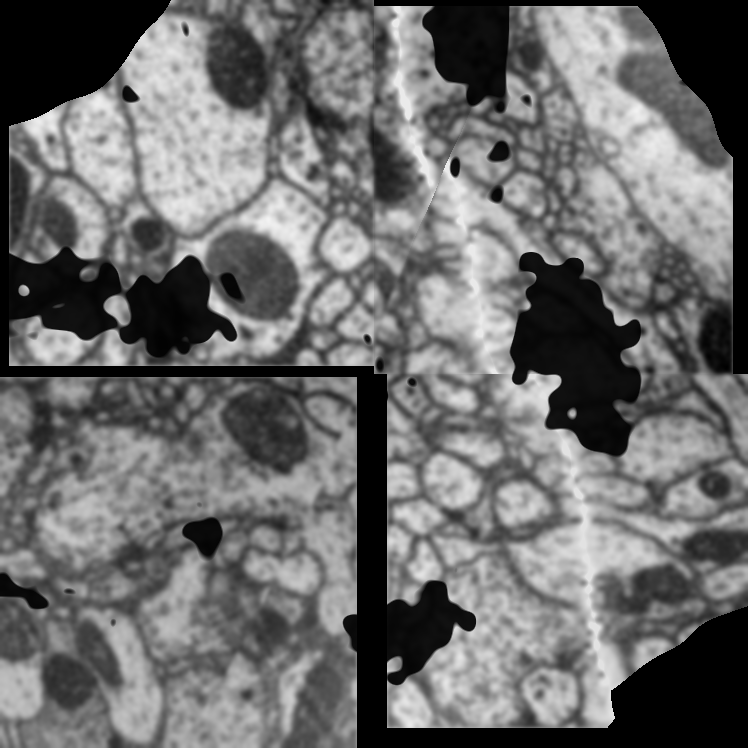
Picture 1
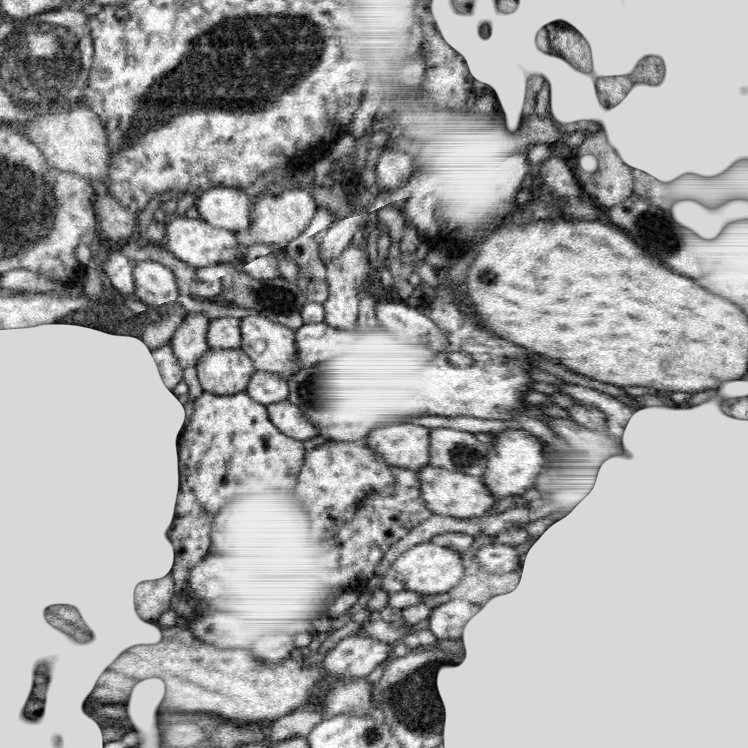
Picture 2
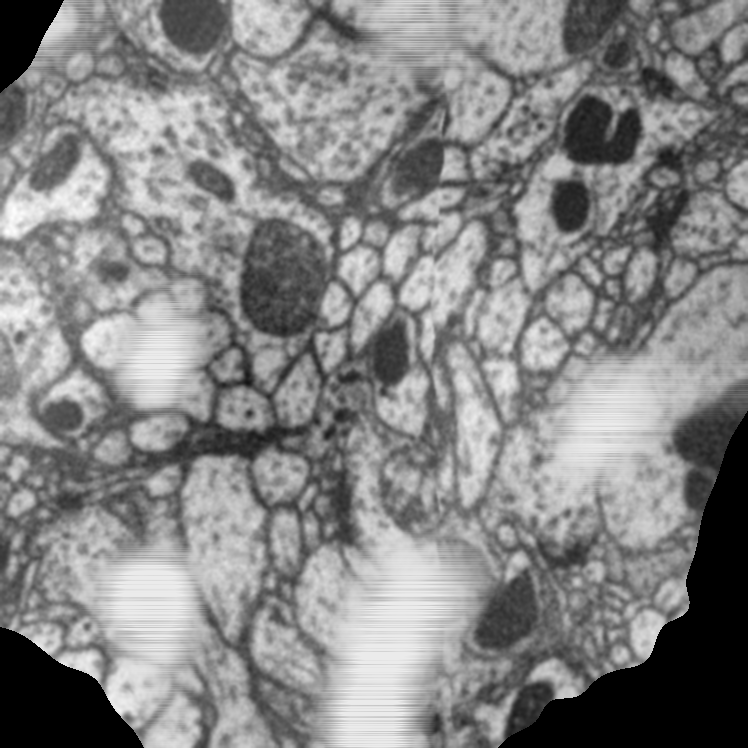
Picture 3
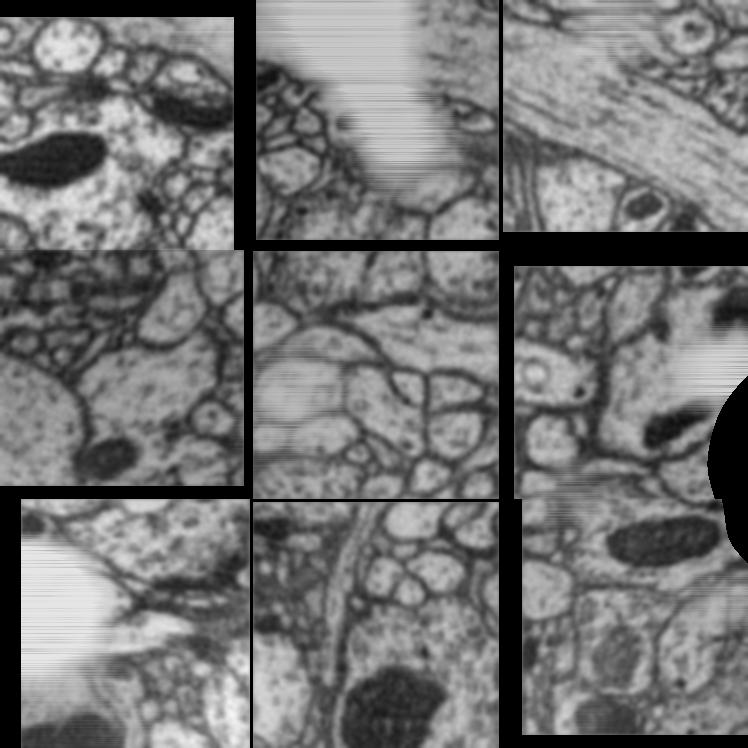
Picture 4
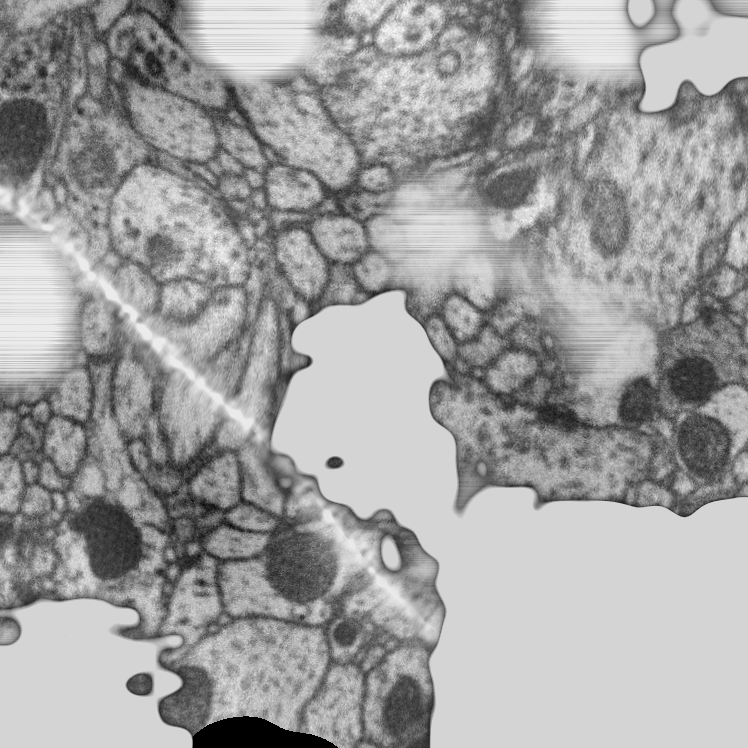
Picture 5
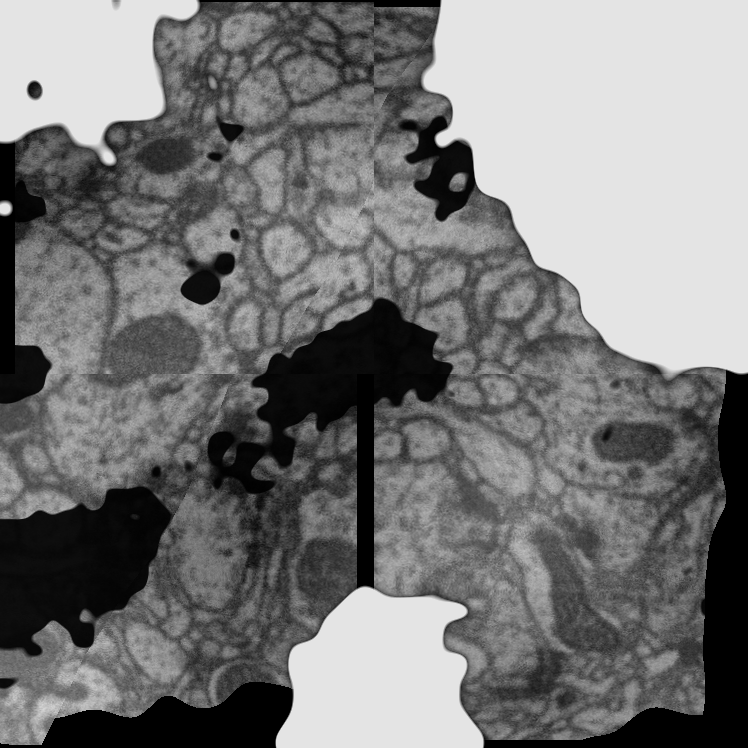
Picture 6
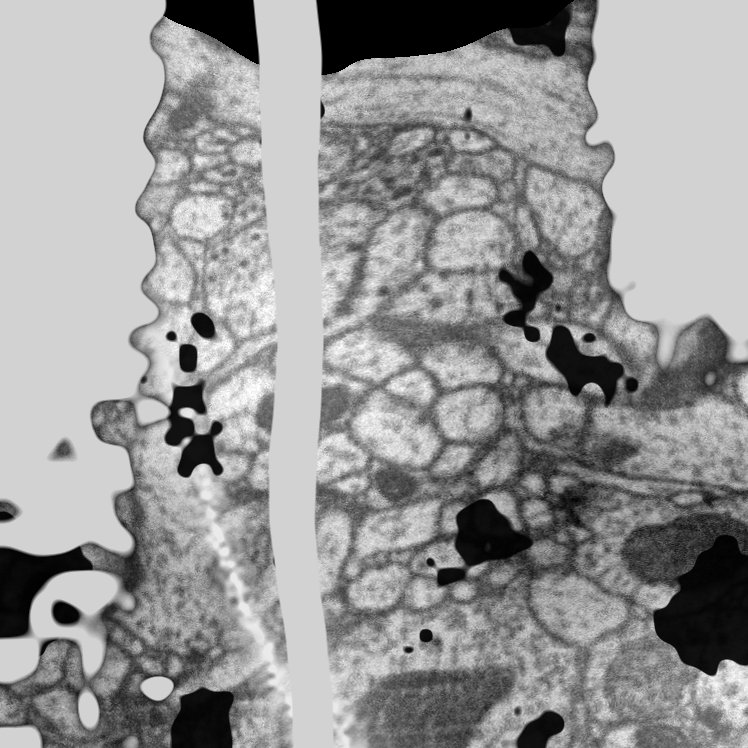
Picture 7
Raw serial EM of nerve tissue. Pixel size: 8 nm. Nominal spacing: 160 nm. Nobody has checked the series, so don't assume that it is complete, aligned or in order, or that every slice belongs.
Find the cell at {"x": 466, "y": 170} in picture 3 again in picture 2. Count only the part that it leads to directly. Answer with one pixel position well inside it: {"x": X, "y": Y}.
{"x": 516, "y": 457}

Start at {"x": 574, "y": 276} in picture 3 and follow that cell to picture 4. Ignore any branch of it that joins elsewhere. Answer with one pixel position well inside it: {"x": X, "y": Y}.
{"x": 219, "y": 235}

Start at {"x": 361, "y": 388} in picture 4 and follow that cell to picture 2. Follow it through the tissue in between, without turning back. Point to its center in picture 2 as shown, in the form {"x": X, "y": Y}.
{"x": 271, "y": 347}

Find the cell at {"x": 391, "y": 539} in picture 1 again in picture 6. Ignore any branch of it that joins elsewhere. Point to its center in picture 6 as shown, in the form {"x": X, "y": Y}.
{"x": 462, "y": 393}

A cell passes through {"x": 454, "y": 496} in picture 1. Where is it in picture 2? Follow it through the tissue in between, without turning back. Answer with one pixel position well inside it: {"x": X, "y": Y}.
{"x": 225, "y": 371}

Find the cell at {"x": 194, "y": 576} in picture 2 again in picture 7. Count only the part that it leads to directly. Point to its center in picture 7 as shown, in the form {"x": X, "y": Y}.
{"x": 455, "y": 191}

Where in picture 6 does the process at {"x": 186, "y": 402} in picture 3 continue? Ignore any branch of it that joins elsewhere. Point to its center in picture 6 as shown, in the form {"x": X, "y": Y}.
{"x": 458, "y": 365}

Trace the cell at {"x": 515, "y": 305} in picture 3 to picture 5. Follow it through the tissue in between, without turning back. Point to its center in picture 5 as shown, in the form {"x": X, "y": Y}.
{"x": 133, "y": 396}

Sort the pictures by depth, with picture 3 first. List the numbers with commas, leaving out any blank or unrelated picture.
3, 5, 1, 6, 4, 7, 2

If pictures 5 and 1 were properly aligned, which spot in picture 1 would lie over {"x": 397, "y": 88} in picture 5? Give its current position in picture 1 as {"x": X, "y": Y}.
{"x": 521, "y": 648}

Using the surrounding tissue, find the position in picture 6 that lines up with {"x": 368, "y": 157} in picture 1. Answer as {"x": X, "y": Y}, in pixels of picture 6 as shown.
{"x": 153, "y": 185}

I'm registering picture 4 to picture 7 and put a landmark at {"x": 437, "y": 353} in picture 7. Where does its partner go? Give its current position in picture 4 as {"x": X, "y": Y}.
{"x": 436, "y": 355}

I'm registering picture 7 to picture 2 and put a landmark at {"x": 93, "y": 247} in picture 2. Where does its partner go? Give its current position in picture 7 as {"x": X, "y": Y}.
{"x": 578, "y": 528}

